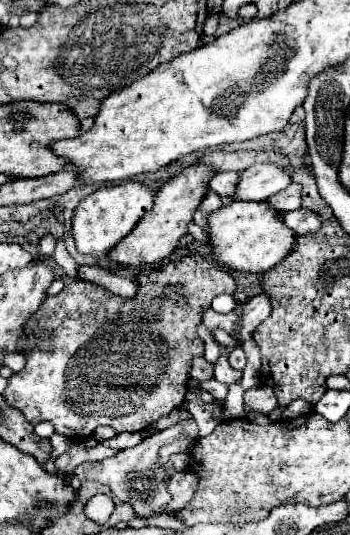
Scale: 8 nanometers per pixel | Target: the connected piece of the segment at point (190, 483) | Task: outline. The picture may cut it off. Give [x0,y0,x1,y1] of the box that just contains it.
[160,471,198,513]

